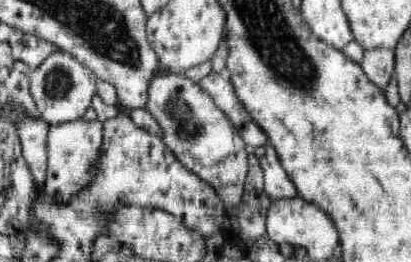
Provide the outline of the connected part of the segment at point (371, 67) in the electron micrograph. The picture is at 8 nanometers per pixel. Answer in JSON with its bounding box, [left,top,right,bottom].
[360,49,394,91]

